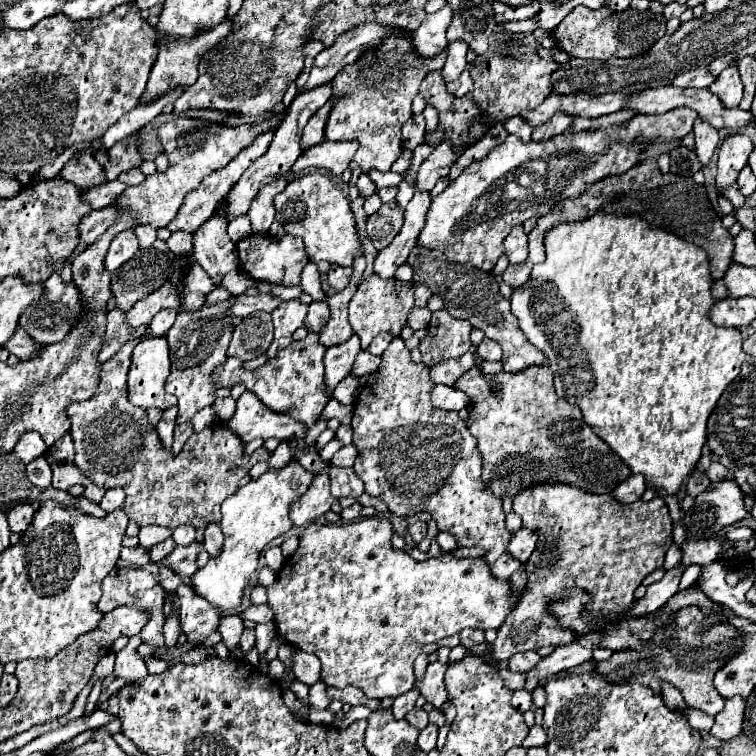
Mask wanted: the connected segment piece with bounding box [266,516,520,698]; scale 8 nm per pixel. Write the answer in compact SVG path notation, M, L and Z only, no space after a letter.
M366 518L360 522L352 522L352 524L322 524L322 522L312 522L310 526L306 526L300 534L300 548L294 552L292 558L286 560L286 564L282 566L282 570L278 572L278 580L266 588L268 594L268 606L274 612L274 622L278 628L278 636L286 642L292 644L292 648L298 648L302 652L308 654L316 654L322 662L322 680L328 686L336 686L336 688L344 688L344 686L356 686L360 688L368 698L396 698L408 690L414 688L416 676L414 676L414 660L418 658L418 654L422 652L424 644L430 642L438 642L446 636L452 634L460 634L464 628L480 628L480 630L488 630L488 628L500 628L502 622L506 620L506 616L514 610L514 606L518 604L520 596L514 594L510 580L498 580L494 578L490 566L486 560L482 558L464 558L458 560L450 554L426 560L426 562L416 562L408 552L404 550L394 550L390 540L394 536L394 526L388 518Z

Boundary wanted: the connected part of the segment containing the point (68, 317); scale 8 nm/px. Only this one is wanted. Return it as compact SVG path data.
M52 274L52 278L48 278L48 282L44 282L42 296L22 310L22 314L18 318L18 326L22 326L26 330L26 334L38 344L60 342L72 330L72 326L76 324L80 310L82 310L80 292L76 290L76 286L64 284L58 274Z

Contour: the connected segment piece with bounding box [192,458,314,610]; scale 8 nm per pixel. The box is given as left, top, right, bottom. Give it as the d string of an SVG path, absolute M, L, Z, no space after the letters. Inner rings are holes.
M292 458L288 466L280 470L272 468L266 470L260 478L248 482L236 494L226 498L222 504L222 522L220 522L220 528L224 530L224 550L218 558L210 558L204 568L196 570L192 578L194 592L204 596L218 610L228 610L238 606L244 586L258 568L258 558L262 554L262 548L292 528L290 504L302 498L312 478L314 472L306 470L298 460Z

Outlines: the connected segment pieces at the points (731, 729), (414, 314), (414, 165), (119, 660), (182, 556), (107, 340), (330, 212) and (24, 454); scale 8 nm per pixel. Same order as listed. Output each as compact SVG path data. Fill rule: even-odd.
M730 698L726 700L726 706L720 714L716 714L716 722L710 730L714 738L720 740L732 740L742 732L742 720L744 720L744 700L742 698Z
M414 308L414 310L410 310L410 314L408 314L408 326L410 326L412 330L426 328L430 316L432 316L432 312L430 312L428 308Z
M422 143L417 146L413 151L412 162L407 174L417 173L421 164L424 162L424 160L427 159L427 157L432 153L433 150L434 147L426 143Z
M132 636L130 642L128 642L128 646L116 654L114 674L118 678L124 678L126 682L140 682L142 678L148 676L146 664L144 664L142 656L138 654L138 646L140 644L142 644L140 636Z
M194 540L188 546L176 546L164 562L172 564L172 568L180 576L192 576L194 570L198 568L196 560L198 560L198 554L200 554L202 548L204 548L204 542L198 542L198 540Z
M118 308L108 312L108 324L106 324L106 334L104 334L104 346L100 350L100 362L110 360L110 356L114 356L128 340L132 338L140 338L142 334L148 332L148 326L138 326L132 328L126 320L126 314Z
M318 170L292 180L286 190L274 198L274 206L278 210L276 222L280 222L288 234L300 236L304 240L312 262L328 260L330 264L338 266L352 266L354 256L360 252L360 240L348 198L338 186L340 184L334 178L324 176Z
M36 432L24 434L24 438L22 438L22 440L16 444L16 448L14 448L14 452L20 456L20 460L22 460L24 464L28 464L28 462L44 456L46 450L48 450L48 446L44 444L44 440L40 438L40 434L36 434Z

